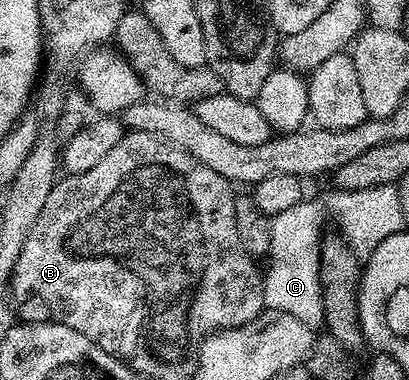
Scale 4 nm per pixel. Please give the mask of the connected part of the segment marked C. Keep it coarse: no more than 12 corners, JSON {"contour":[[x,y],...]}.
{"contour":[[305,201],[271,216],[264,306],[324,322],[320,226]]}

